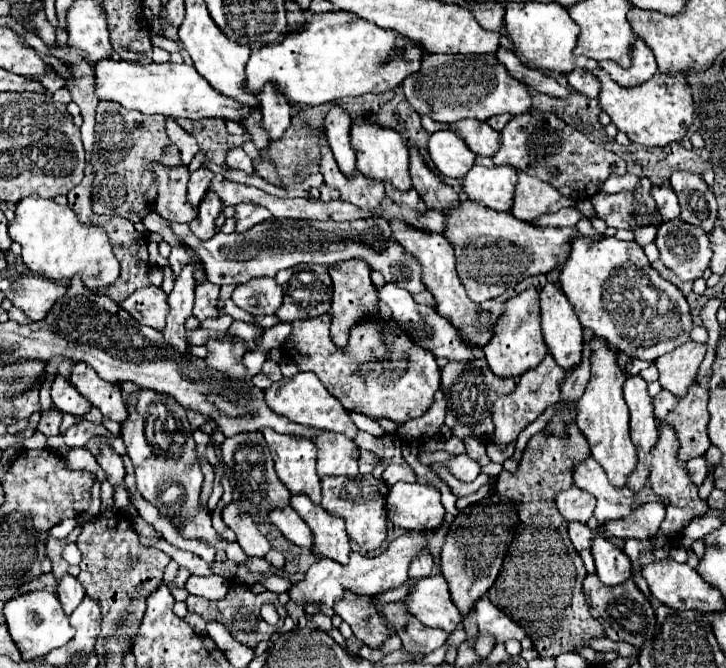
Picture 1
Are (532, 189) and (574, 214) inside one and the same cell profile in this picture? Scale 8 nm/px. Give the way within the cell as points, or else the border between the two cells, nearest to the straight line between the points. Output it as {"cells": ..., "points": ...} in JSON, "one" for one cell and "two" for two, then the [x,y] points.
{"cells":"two","points":[[531,223],[536,217],[538,217],[539,214],[555,213],[563,208],[575,207]]}

